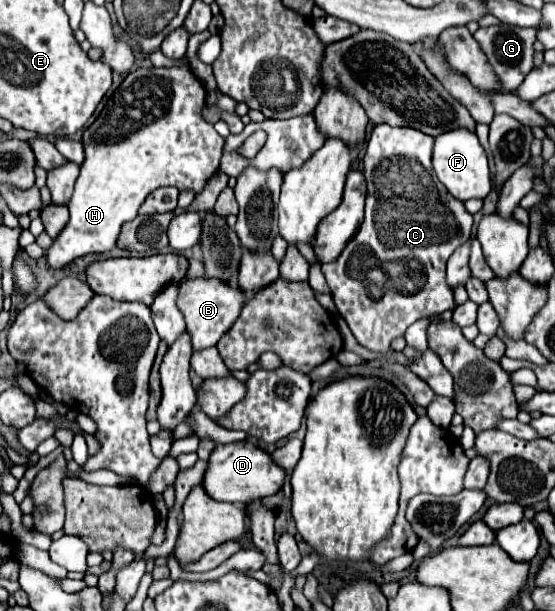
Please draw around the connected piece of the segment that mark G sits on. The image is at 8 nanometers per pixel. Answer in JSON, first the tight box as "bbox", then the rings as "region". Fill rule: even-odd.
{"bbox":[474,24,536,90],"region":[[[500,24],[500,26],[488,26],[488,28],[478,28],[474,32],[474,38],[478,40],[482,52],[488,56],[494,72],[498,74],[502,86],[506,90],[516,90],[526,74],[534,68],[532,56],[534,56],[534,40],[536,40],[536,30],[532,28],[518,28],[510,24]]]}

